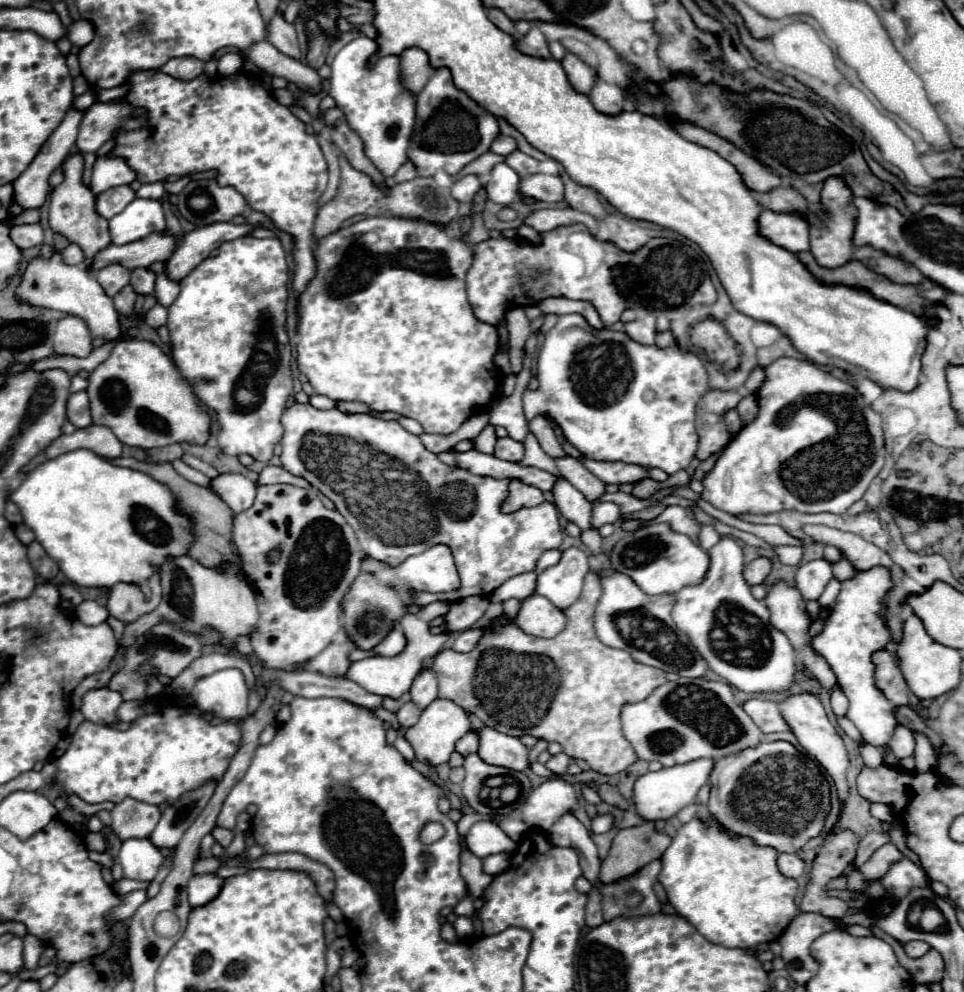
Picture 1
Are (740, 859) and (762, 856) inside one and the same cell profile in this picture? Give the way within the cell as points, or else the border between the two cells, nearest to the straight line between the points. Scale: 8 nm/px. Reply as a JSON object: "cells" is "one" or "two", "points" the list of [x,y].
{"cells":"one","points":[[748,853]]}

